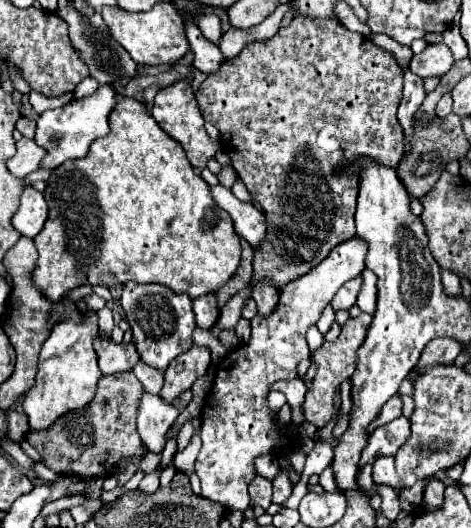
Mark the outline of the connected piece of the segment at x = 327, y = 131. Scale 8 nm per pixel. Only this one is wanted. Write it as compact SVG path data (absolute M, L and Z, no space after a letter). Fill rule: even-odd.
M295 16L291 26L281 28L277 32L277 36L271 38L271 40L247 44L239 56L235 56L231 60L225 60L223 66L219 68L219 72L207 76L207 80L201 84L201 88L197 92L197 102L199 102L201 114L203 114L205 120L213 122L215 128L219 128L219 132L221 132L221 150L225 154L229 154L231 166L235 168L237 176L245 182L251 198L261 204L261 210L267 216L265 240L263 240L263 244L259 248L255 248L255 256L253 256L253 278L241 292L237 292L221 308L219 320L217 320L215 328L211 328L213 336L219 336L221 330L225 330L225 328L235 328L237 326L237 322L241 320L241 310L245 308L247 300L251 298L253 286L259 280L267 278L277 288L283 288L291 280L297 280L299 276L303 276L309 270L313 270L321 260L327 258L327 254L337 244L341 244L343 240L347 240L347 238L351 238L355 234L355 220L353 220L353 214L355 214L355 180L347 180L347 176L335 176L335 166L349 164L351 160L355 160L355 156L361 156L361 154L377 158L379 162L383 162L387 166L397 166L397 162L403 156L403 138L405 138L403 136L403 128L401 128L401 124L397 120L397 106L399 106L401 94L403 94L403 70L399 68L399 64L395 62L395 58L389 52L377 48L367 36L347 30L343 24L331 24L331 20L307 20L305 16Z

